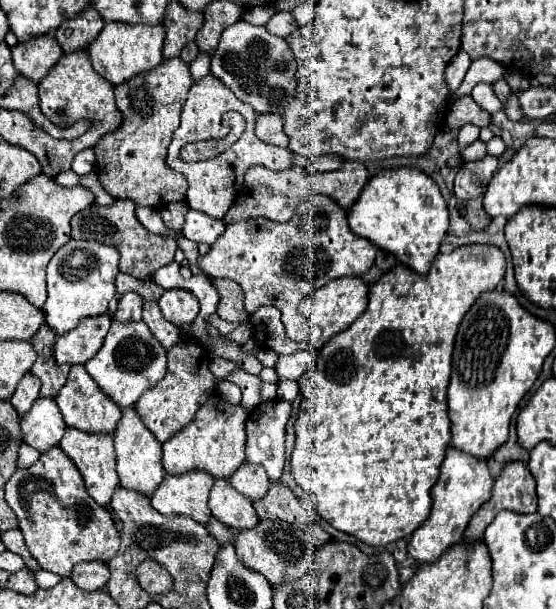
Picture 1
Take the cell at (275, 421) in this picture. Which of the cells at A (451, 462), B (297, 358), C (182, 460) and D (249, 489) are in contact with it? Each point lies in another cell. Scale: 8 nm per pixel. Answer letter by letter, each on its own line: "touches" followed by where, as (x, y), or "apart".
A: apart
B: apart
C: touches (246, 436)
D: touches (262, 467)

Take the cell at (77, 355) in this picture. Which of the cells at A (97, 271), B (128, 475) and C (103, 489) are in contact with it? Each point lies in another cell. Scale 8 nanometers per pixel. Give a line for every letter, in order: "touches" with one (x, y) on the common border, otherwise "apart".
A: touches (79, 321)
B: apart
C: apart

